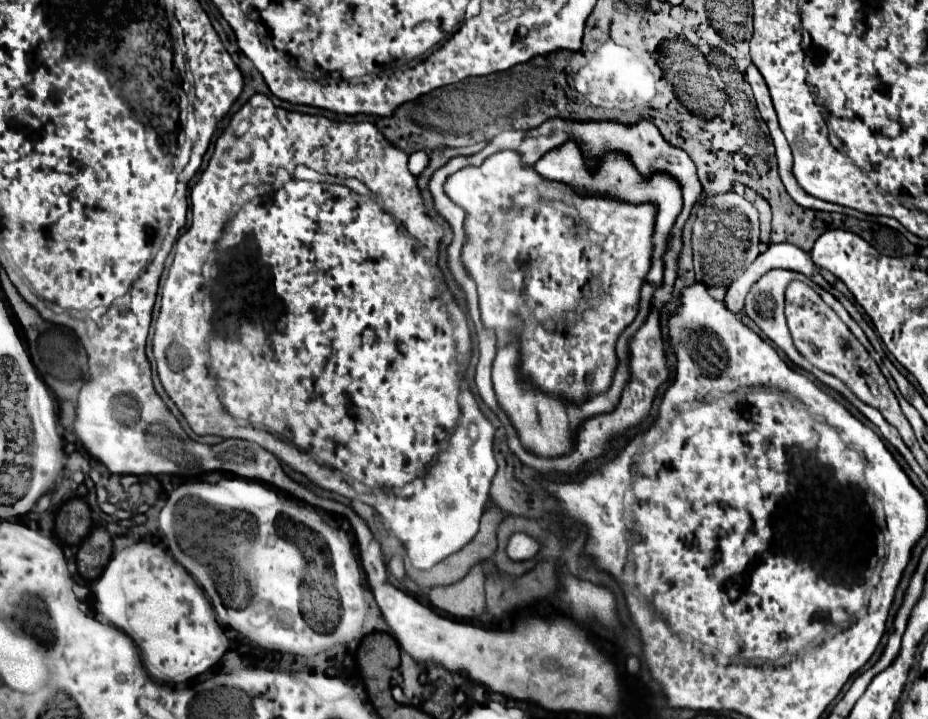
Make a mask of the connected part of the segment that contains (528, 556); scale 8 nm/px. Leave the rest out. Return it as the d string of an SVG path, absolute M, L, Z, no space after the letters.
M516 532L510 536L506 544L506 554L514 562L524 562L524 560L532 560L540 552L540 548L542 548L542 540Z

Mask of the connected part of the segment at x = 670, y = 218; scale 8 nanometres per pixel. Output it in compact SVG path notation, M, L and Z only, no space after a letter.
M564 144L562 148L548 152L546 156L542 156L542 160L536 162L534 172L538 176L542 176L544 180L566 184L576 194L608 196L612 200L626 200L626 204L650 202L650 204L658 206L658 214L656 214L656 222L654 222L654 236L652 236L652 248L654 248L652 250L652 264L650 264L650 270L644 278L644 284L640 288L640 306L638 306L638 314L636 314L636 316L640 316L640 320L646 320L652 294L662 284L662 256L666 252L668 232L670 232L678 212L682 210L682 194L678 192L678 184L674 184L674 180L668 180L670 176L654 176L654 180L642 180L642 176L638 176L638 170L632 166L632 160L624 152L608 152L600 162L598 172L592 174L584 164L582 154L578 154L576 144Z

